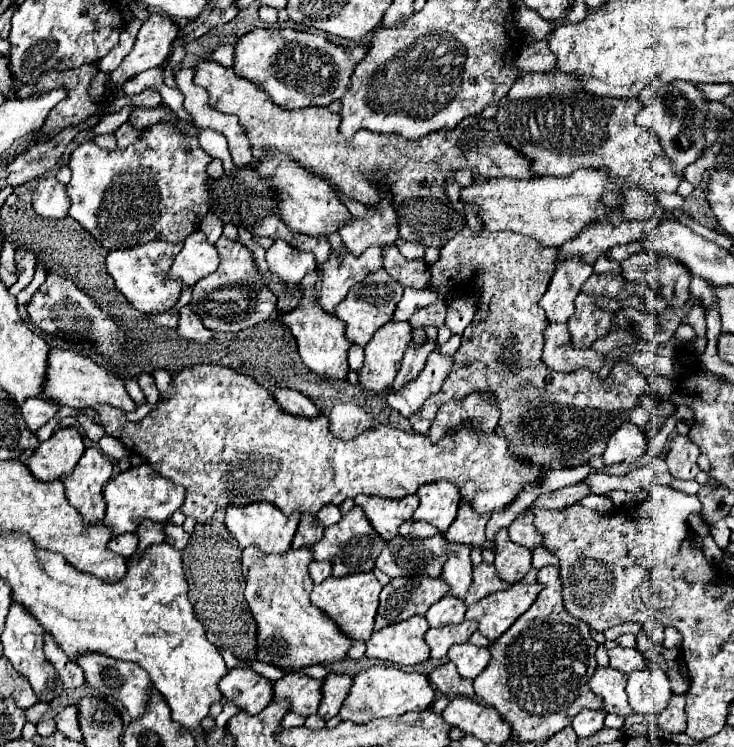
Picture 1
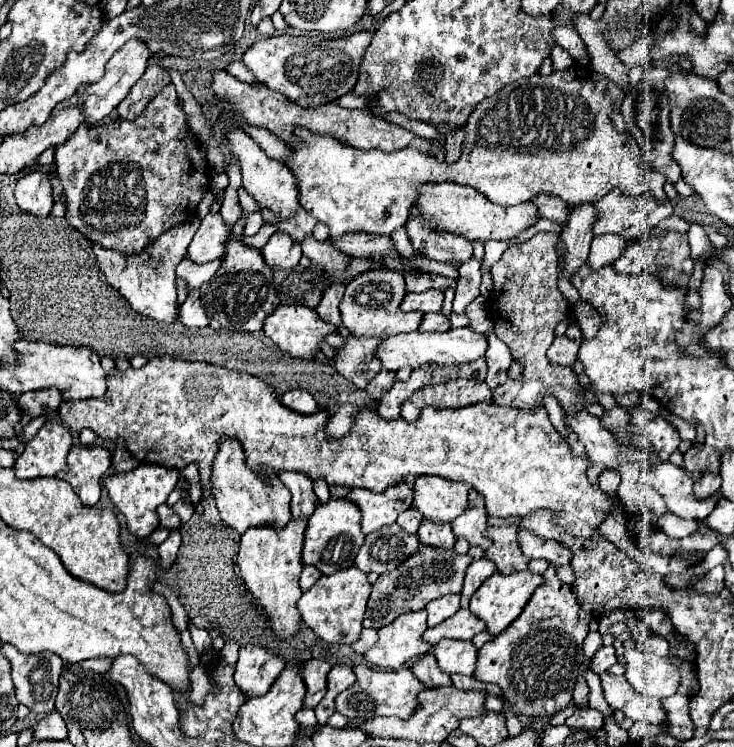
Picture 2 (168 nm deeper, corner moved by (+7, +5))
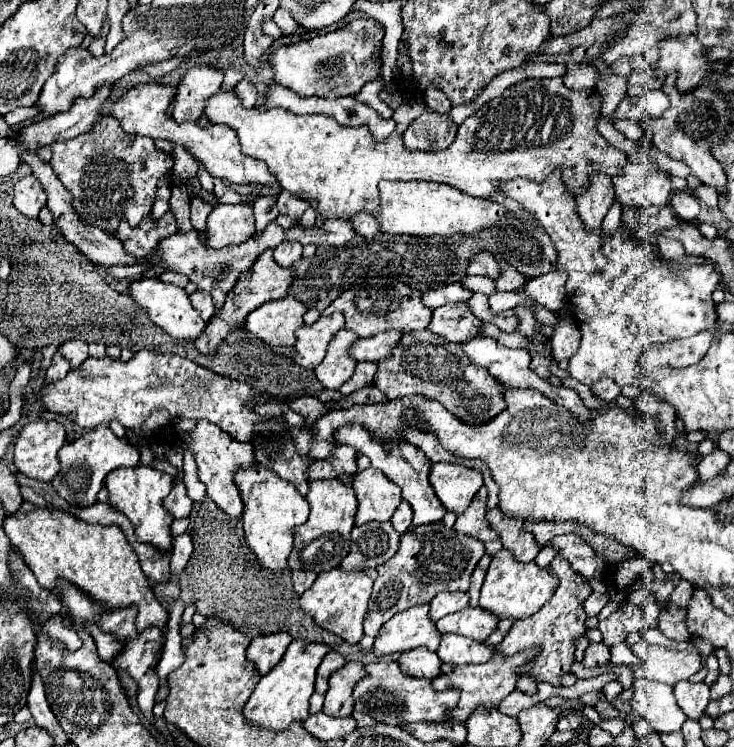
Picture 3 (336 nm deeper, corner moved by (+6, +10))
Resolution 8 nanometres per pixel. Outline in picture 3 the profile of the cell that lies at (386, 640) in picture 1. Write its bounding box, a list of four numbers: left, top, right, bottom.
[374,604,440,656]

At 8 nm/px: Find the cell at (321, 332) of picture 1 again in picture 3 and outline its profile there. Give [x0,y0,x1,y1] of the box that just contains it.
[244,296,306,346]

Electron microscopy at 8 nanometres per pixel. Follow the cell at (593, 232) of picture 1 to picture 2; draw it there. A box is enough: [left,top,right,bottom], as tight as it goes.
[593,189,673,241]

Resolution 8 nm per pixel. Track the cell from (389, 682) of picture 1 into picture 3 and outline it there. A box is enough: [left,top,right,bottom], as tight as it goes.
[354,662,458,724]

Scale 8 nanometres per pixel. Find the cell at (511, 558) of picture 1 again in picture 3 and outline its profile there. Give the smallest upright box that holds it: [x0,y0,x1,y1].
[486,506,540,562]

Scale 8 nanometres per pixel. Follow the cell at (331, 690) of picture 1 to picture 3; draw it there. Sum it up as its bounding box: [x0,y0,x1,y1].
[324,662,366,716]

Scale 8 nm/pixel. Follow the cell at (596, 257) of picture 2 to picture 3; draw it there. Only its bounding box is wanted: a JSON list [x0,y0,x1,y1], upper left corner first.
[602,200,622,236]

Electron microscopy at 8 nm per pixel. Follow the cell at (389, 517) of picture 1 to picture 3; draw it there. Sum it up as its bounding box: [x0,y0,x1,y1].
[352,466,402,526]

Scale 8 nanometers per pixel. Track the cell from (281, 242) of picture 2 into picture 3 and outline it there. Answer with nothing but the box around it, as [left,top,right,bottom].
[274,242,302,268]

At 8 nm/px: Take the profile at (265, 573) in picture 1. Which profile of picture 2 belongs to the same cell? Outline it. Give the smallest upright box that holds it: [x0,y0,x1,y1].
[237,517,307,641]

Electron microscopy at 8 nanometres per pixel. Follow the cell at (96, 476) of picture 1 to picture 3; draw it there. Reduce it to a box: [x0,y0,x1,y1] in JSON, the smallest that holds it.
[52,426,140,506]

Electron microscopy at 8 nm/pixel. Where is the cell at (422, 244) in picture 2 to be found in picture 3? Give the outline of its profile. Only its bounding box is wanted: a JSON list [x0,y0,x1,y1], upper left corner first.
[468,252,502,280]

